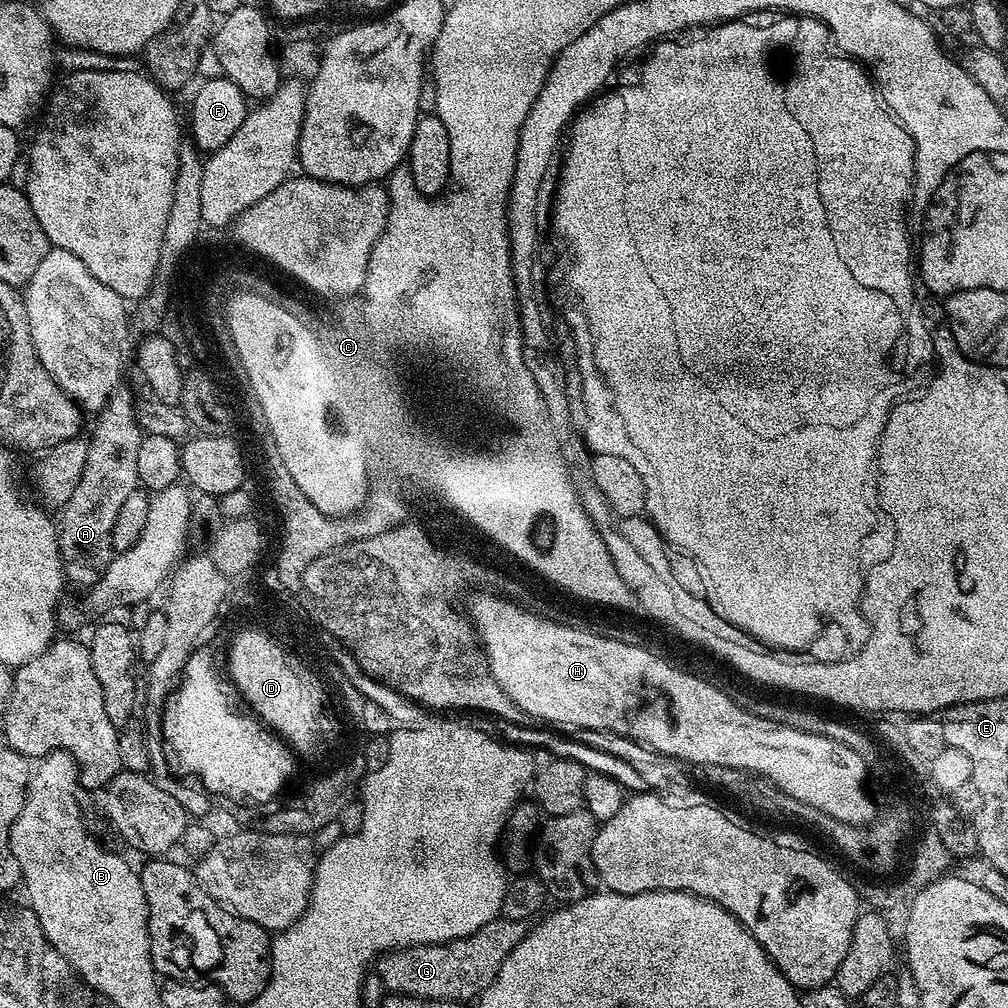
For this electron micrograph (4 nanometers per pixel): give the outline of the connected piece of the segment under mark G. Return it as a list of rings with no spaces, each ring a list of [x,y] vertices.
[[[497,918],[486,922],[482,930],[474,930],[466,938],[445,944],[419,944],[413,948],[393,948],[375,961],[374,972],[384,979],[389,993],[417,996],[423,1000],[475,1001],[494,982],[502,962],[526,938],[530,924],[526,920]]]

